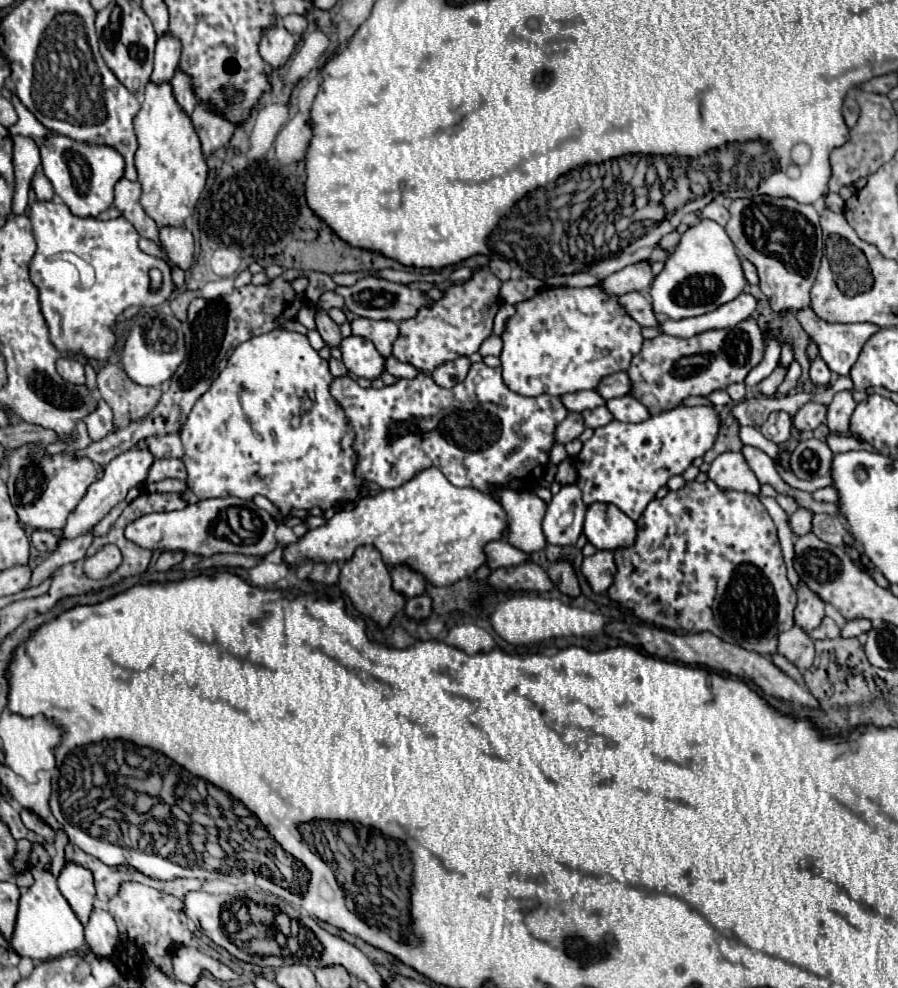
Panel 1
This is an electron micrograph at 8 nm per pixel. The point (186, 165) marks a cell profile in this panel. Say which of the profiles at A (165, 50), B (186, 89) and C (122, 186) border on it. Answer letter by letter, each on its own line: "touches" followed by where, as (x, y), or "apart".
A: touches (158, 84)
B: touches (176, 100)
C: touches (144, 209)

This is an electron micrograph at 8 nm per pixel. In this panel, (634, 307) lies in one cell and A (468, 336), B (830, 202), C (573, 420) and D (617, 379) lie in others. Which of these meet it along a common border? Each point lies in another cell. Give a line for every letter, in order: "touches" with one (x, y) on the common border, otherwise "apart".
A: apart
B: apart
C: apart
D: apart

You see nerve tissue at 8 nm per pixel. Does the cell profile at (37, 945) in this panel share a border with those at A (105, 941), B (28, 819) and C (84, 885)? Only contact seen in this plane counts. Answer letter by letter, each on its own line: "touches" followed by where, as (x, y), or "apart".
A: touches (84, 938)
B: touches (44, 844)
C: touches (68, 903)

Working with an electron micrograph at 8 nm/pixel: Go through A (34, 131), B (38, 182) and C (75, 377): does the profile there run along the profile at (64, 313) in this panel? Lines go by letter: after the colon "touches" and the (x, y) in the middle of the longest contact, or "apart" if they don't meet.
A: touches (74, 213)
B: touches (41, 201)
C: touches (66, 356)

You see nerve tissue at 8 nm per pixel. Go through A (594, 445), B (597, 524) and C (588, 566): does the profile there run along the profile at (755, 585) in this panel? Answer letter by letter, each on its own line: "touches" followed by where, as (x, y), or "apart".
A: touches (644, 509)
B: touches (633, 538)
C: touches (613, 573)

